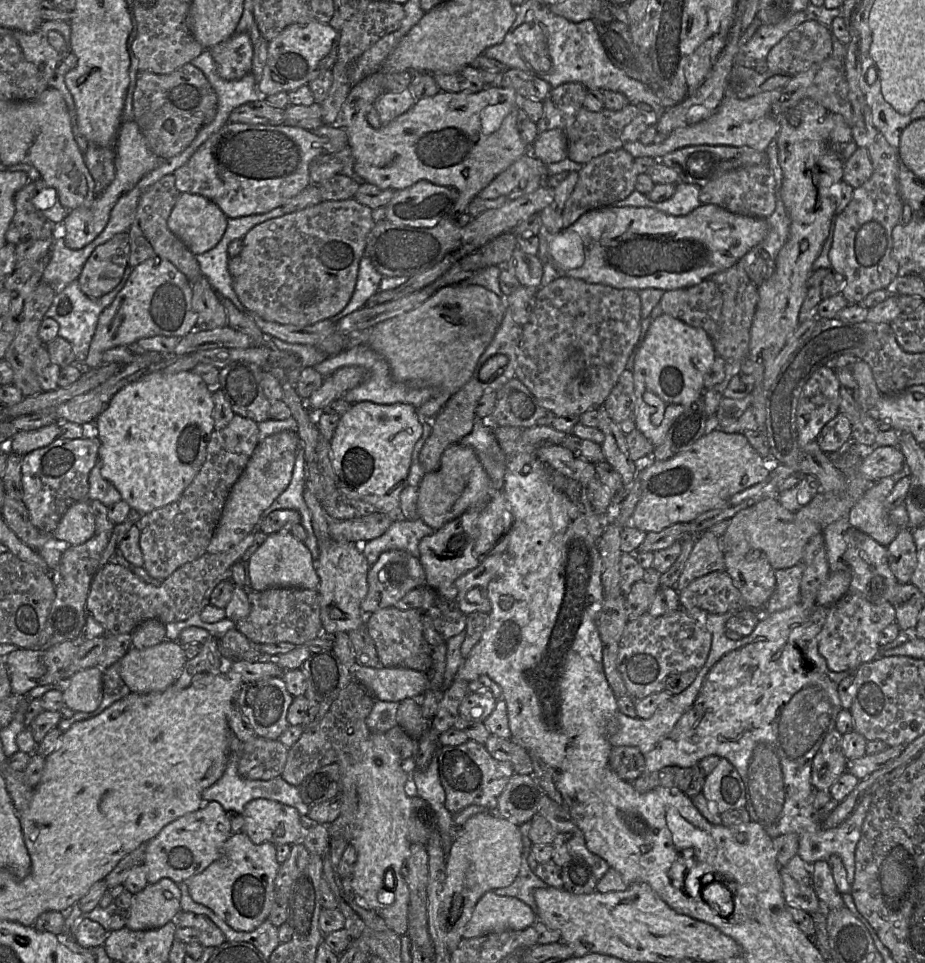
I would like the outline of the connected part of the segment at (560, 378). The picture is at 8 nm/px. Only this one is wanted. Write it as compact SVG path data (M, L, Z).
M560 276L536 291L531 315L522 326L515 377L530 390L542 407L556 417L579 417L603 406L626 368L640 331L641 302L636 290L617 289Z

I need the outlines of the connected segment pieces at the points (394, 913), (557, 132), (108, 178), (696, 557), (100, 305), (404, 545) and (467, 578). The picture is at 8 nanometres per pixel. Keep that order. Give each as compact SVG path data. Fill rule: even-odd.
M404 876L402 880L396 881L393 891L396 897L394 903L377 913L396 934L408 936L410 891Z
M560 128L540 133L530 152L545 165L564 160L568 156L568 143L565 131Z
M89 143L84 160L95 182L95 195L98 196L115 178L114 147L100 147Z
M706 530L697 536L694 547L685 563L675 588L681 591L694 579L713 571L725 571L724 552L720 547L720 537Z
M127 266L119 284L109 293L99 298L87 296L81 290L78 280L72 281L60 293L55 294L51 306L45 313L45 317L52 318L59 324L58 336L63 337L70 342L76 355L76 362L83 362L87 357L89 347L96 330L99 315L113 302L116 295L125 286L131 272L132 267ZM61 301L69 301L72 306L71 311L65 315L59 315L57 313L57 307Z
M421 518L394 521L381 536L360 545L361 552L372 566L386 551L402 550L419 559L419 542L435 532Z
M508 553L486 555L481 558L479 565L463 574L456 580L458 595L456 601L460 610L469 615L474 612L490 613L491 603L488 598L488 584L493 579L502 576L508 569ZM472 588L479 588L483 601L481 603L470 603L467 593Z

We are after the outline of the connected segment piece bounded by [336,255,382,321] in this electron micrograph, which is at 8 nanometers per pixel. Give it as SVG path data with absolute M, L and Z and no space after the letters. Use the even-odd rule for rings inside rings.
M364 255L358 265L358 274L353 294L345 308L336 315L336 321L349 313L363 307L367 301L379 290L382 276L373 267L370 260Z

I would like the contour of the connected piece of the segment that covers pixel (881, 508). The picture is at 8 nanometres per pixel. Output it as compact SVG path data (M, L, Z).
M893 477L876 481L847 515L853 527L869 535L884 547L888 547L900 530L890 520L890 511L885 508L885 500L893 488L894 481Z

